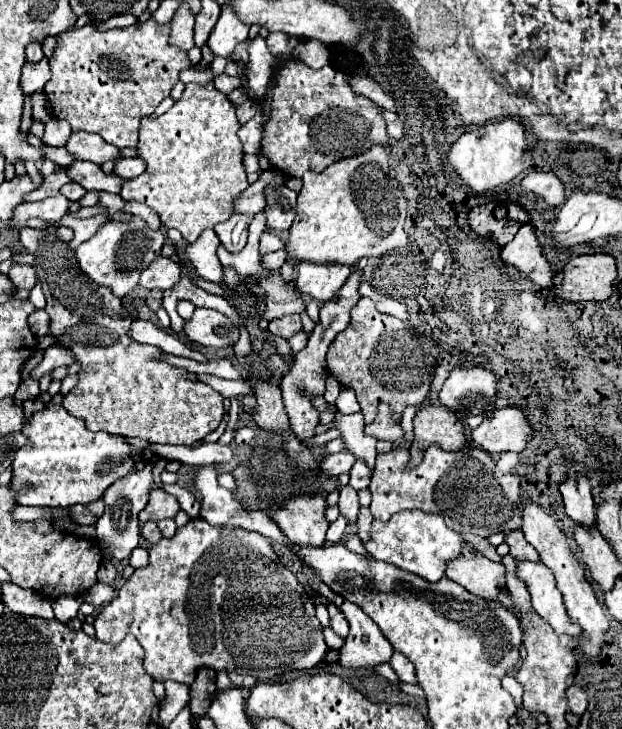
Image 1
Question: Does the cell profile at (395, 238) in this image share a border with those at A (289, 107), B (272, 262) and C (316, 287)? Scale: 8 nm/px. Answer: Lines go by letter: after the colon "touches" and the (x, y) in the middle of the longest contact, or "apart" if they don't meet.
A: touches (341, 159)
B: touches (285, 252)
C: touches (324, 263)

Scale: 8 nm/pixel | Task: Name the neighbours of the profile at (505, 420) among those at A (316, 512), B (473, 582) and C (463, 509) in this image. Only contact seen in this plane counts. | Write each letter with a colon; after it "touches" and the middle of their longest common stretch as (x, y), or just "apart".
A: apart
B: apart
C: touches (481, 448)

